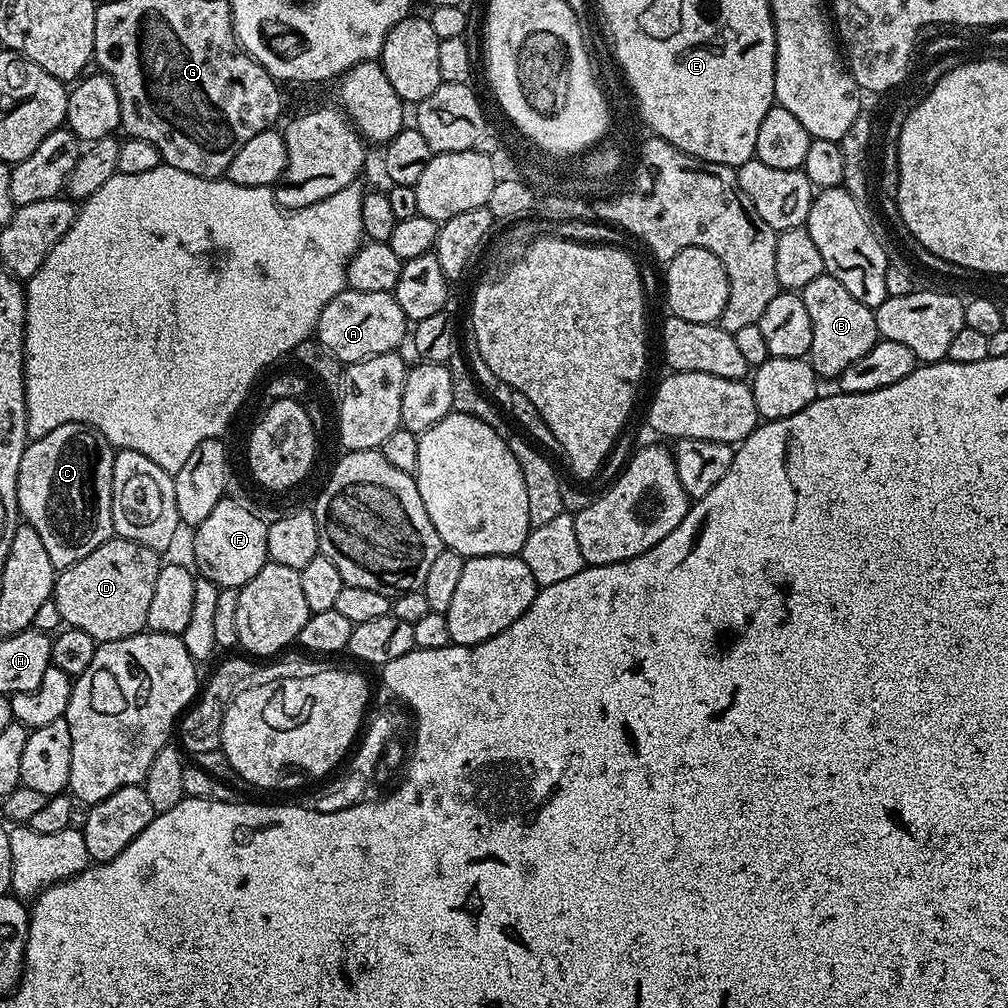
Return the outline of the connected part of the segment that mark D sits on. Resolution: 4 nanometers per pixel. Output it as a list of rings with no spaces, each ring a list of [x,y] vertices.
[[[109,538],[105,544],[98,546],[98,550],[90,550],[90,554],[82,558],[82,562],[59,569],[56,584],[52,587],[51,600],[58,606],[61,621],[68,628],[85,631],[100,644],[137,636],[148,627],[150,597],[154,594],[154,582],[158,578],[161,563],[161,557],[153,548],[147,548],[138,542]]]

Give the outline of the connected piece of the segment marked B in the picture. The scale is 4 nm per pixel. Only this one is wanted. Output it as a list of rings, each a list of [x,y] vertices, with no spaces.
[[[827,274],[814,278],[810,286],[802,289],[802,295],[812,327],[812,341],[807,359],[817,377],[839,378],[846,366],[858,362],[858,358],[862,358],[866,350],[875,346],[878,339],[875,311],[858,302],[858,298],[854,298],[854,294],[850,294],[850,290],[846,290],[846,286],[838,282],[838,278]]]

